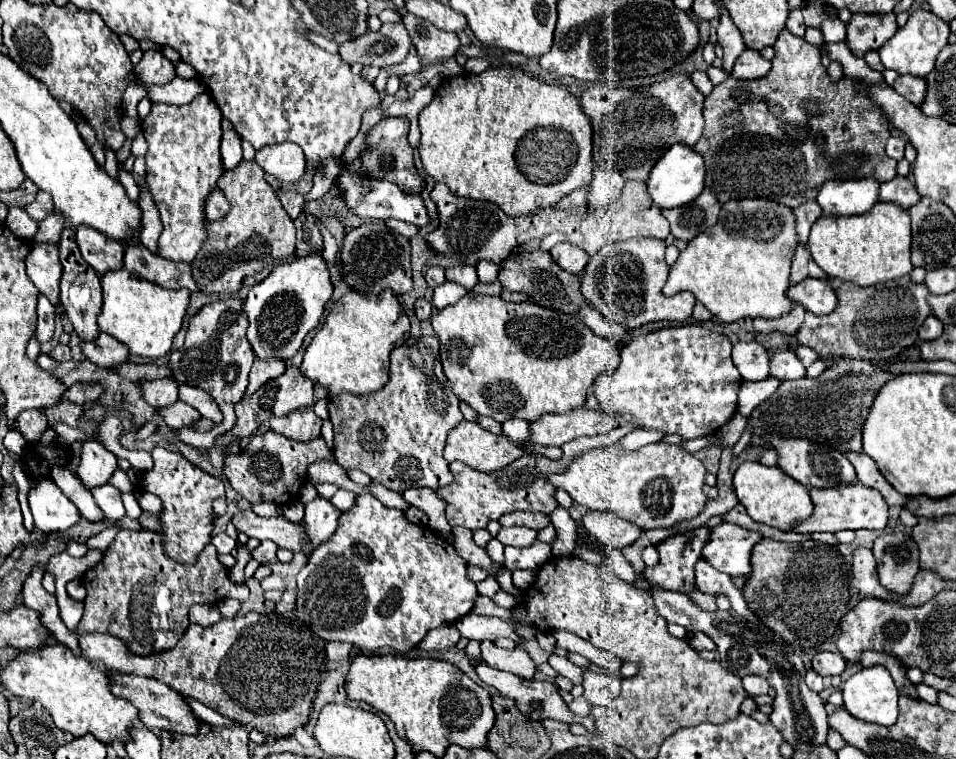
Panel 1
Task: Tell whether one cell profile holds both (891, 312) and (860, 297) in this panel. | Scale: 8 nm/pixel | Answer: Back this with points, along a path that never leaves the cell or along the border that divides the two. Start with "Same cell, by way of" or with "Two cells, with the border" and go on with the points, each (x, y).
Same cell, by way of (874, 308)

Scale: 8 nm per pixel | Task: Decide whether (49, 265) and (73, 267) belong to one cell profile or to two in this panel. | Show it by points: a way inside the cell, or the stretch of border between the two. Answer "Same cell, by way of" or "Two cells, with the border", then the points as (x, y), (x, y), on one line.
Two cells, with the border (57, 245), (59, 250), (59, 259), (63, 268), (61, 280), (59, 283), (60, 304)

